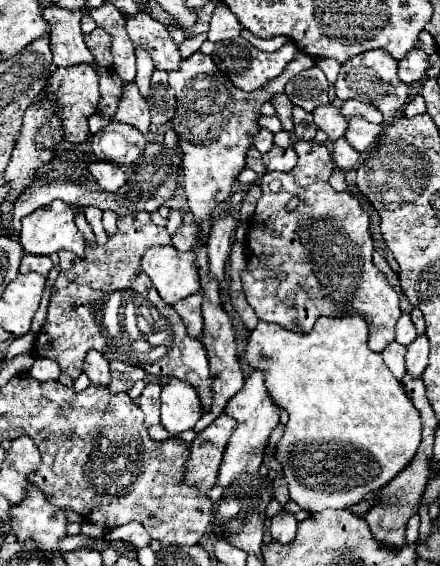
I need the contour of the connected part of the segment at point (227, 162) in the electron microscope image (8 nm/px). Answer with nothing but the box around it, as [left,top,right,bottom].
[169,51,315,235]

